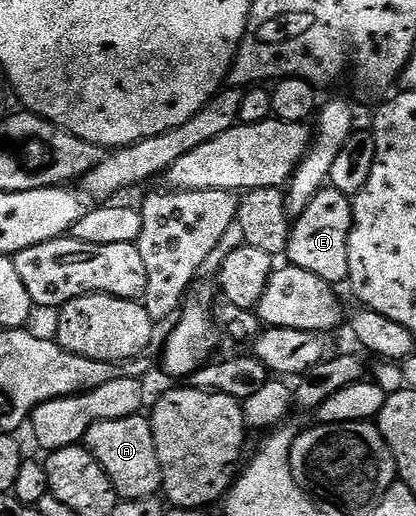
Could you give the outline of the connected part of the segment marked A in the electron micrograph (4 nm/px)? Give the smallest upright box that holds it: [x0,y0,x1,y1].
[84,415,162,500]

